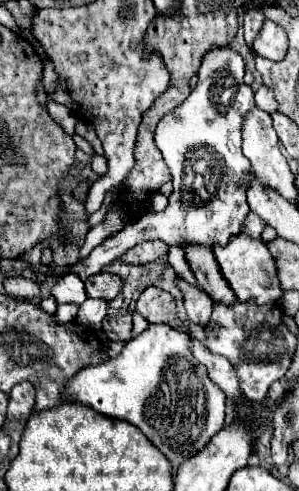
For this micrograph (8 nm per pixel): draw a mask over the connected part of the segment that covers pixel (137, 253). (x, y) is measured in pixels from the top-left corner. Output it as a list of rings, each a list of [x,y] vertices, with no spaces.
[[[148,240],[142,244],[136,244],[128,252],[124,252],[118,260],[128,266],[146,266],[152,262],[158,262],[168,254],[168,244],[162,244],[162,240]]]

